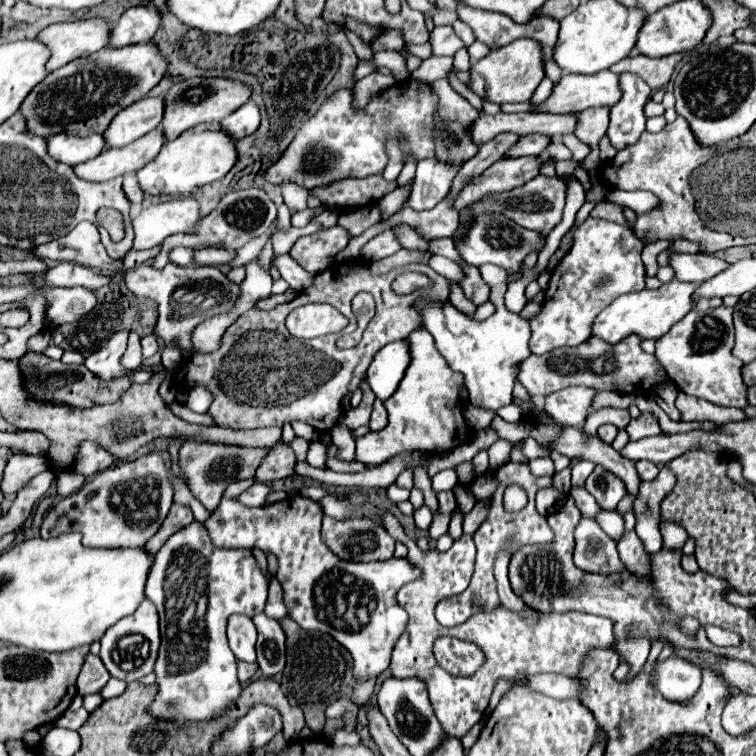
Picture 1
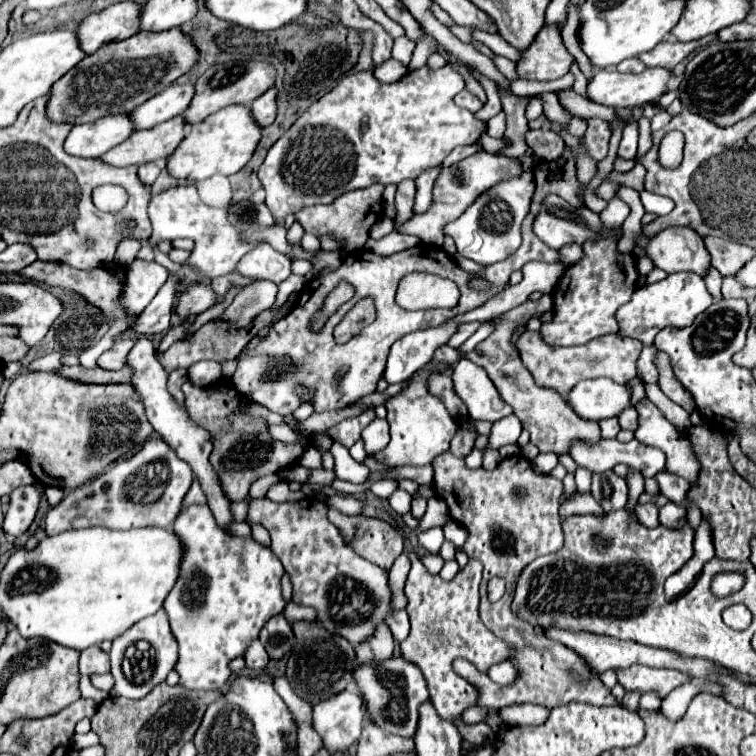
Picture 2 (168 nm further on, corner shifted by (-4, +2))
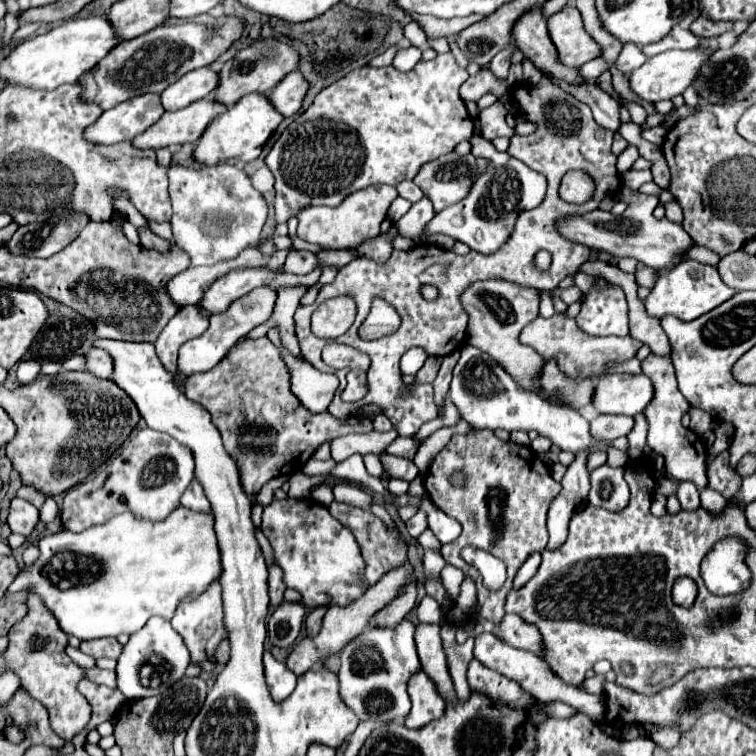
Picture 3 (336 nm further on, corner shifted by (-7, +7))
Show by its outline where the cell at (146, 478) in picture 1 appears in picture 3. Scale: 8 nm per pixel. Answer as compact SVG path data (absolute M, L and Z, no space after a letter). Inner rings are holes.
M146 427L142 431L136 431L126 441L126 445L122 445L122 449L118 449L102 467L98 467L94 475L74 485L74 489L66 491L62 501L62 511L60 511L62 527L68 531L82 531L90 525L106 523L114 515L120 515L126 511L140 519L166 519L166 515L170 515L180 505L180 497L188 489L192 479L194 479L194 457L190 449L186 449L184 445L178 445L178 441L174 441L166 433Z

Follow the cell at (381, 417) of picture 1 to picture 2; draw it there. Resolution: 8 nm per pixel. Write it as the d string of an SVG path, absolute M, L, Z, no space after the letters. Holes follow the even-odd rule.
M375 418L361 434L361 440L365 444L365 452L367 456L383 450L389 442L389 424L385 420L379 420Z

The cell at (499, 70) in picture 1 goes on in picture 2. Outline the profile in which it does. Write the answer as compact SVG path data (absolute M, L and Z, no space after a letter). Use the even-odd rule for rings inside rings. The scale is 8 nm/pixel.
M547 24L523 52L523 60L517 64L517 74L519 78L529 80L557 80L565 76L573 64L575 58L567 52L561 40L561 26Z

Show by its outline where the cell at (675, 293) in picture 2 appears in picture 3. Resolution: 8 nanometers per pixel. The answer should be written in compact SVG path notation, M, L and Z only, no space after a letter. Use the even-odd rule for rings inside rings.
M682 261L680 265L676 265L676 269L672 271L664 271L656 285L652 287L652 293L644 299L644 307L646 313L650 317L662 319L664 315L674 315L682 321L694 321L700 315L712 311L714 307L718 307L720 303L724 303L726 299L730 299L736 291L726 287L718 275L718 271L714 267L702 265L698 261Z

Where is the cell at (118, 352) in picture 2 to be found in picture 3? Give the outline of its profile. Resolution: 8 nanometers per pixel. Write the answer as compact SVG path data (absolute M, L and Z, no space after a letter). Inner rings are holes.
M90 349L86 353L86 367L92 375L96 377L102 377L102 379L108 379L112 377L112 371L114 371L114 363L112 363L112 357L108 351L104 349Z

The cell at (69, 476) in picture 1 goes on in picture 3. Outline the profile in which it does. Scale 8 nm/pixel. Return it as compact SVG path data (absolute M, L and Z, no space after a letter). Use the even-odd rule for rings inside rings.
M48 497L46 503L44 503L42 509L40 509L40 523L50 523L50 521L54 521L54 519L58 517L58 511L60 511L60 509L58 509L54 497Z

